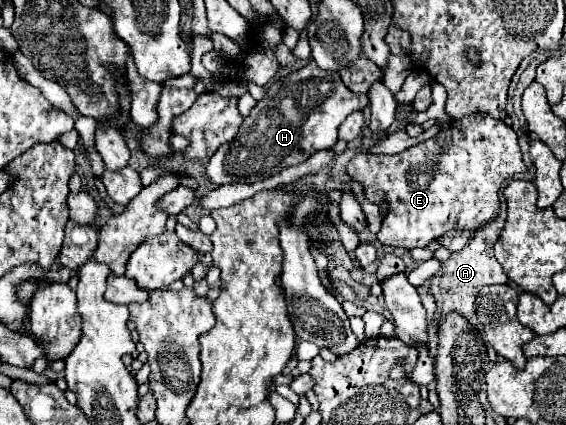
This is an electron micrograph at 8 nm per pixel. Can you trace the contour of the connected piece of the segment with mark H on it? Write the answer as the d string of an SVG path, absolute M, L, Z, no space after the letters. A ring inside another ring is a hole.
M310 61L298 71L292 71L272 83L270 95L258 101L254 113L244 119L240 133L232 141L220 145L210 157L206 165L206 179L216 187L226 183L256 183L286 167L304 163L316 151L332 149L338 141L340 123L350 113L364 109L366 105L368 97L352 93L338 73L322 71L314 61ZM284 93L300 93L300 101L292 101L294 105L288 105L282 101Z

